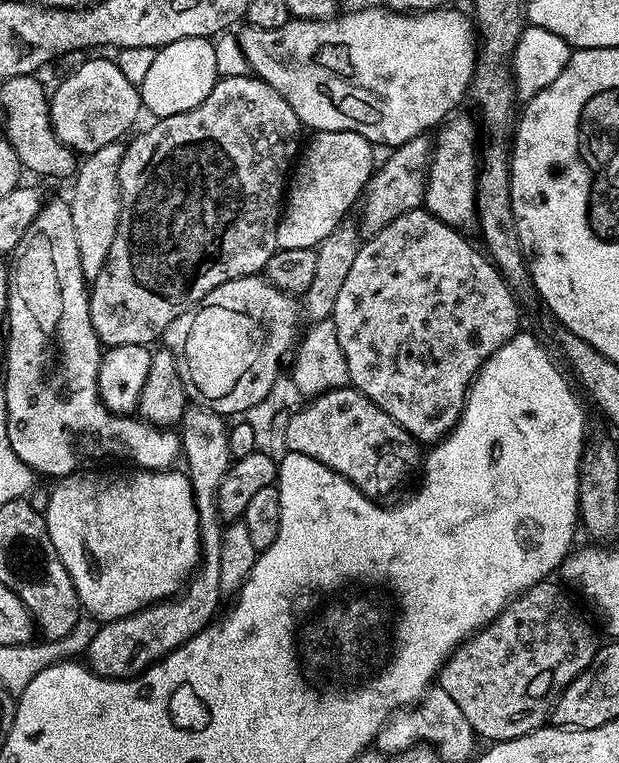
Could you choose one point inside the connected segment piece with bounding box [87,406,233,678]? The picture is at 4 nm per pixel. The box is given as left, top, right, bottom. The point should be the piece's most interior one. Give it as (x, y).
(123, 648)

